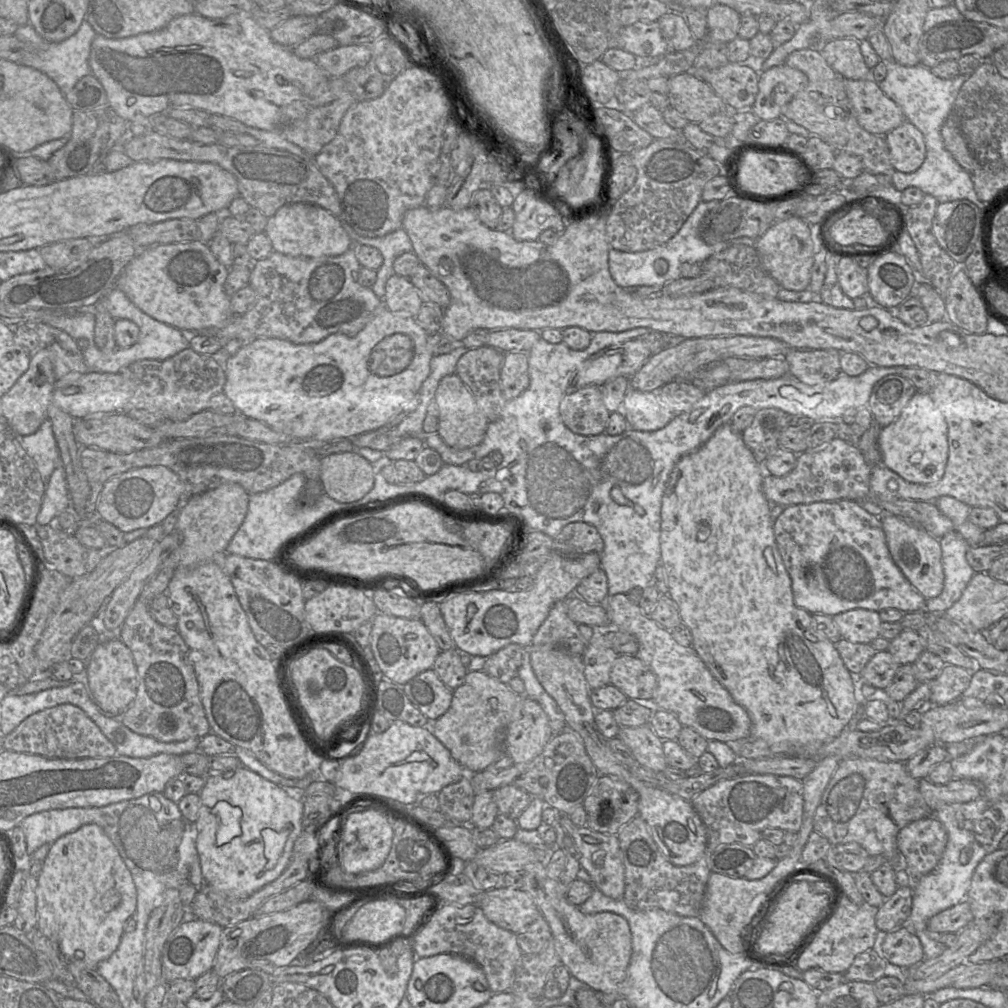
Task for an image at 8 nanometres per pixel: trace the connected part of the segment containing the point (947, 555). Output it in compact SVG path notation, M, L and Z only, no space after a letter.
M956 531L949 532L939 539L942 553L944 585L941 594L926 599L928 614L943 614L958 601L975 574L966 560L969 544Z

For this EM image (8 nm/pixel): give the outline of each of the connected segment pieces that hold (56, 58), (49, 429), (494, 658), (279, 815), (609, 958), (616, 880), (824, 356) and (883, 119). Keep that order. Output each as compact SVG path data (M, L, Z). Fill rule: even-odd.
M85 18L77 32L61 42L46 41L30 23L19 26L14 35L23 42L34 44L38 50L32 55L26 55L19 63L46 74L58 85L63 94L68 93L82 77L91 74L89 66L90 48L97 33Z
M44 420L36 432L20 437L20 445L33 460L46 488L55 468L62 465L51 421Z
M509 644L486 658L483 672L508 684L517 675L522 664L525 648L519 644Z
M240 765L232 770L209 773L205 778L205 784L199 796L201 806L196 821L196 850L201 864L204 883L211 885L219 893L228 898L241 899L251 896L256 891L276 880L284 872L289 864L294 843L303 830L303 801L300 794L288 795L282 787ZM219 801L226 801L242 811L240 819L241 835L234 837L230 842L222 846L217 846L216 844L219 820L211 811Z
M538 861L538 862L529 864L528 866L526 866L523 872L515 872L515 873L523 873L524 875L523 890L525 890L530 895L530 897L533 899L533 901L539 908L542 916L545 918L545 920L549 924L549 927L553 935L553 940L555 942L556 951L561 959L562 964L568 968L570 974L573 977L576 977L581 982L583 982L586 986L595 990L599 994L615 993L617 989L624 983L627 977L627 970L628 970L628 966L629 966L631 955L632 955L632 935L631 935L629 923L626 920L626 918L613 912L600 912L595 914L584 914L583 912L581 912L579 907L571 904L568 901L567 895L563 893L563 890L561 886L559 885L559 882L548 876L546 871L545 861Z
M566 814L561 815L559 824L563 827L566 834L573 838L580 853L580 864L588 872L597 888L612 899L623 899L625 893L625 873L617 835L596 832L587 826L579 827Z
M790 349L784 358L789 365L789 374L813 386L833 381L842 374L840 356L841 352L836 349Z
M872 77L844 80L847 97L859 125L877 136L885 136L905 120L900 107L887 97Z

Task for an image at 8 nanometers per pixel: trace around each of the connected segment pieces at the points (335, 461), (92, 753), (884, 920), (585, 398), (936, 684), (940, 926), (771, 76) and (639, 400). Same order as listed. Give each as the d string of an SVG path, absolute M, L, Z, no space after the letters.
M354 451L321 458L323 492L339 503L356 502L374 486L372 464Z
M60 704L28 716L4 737L4 749L59 759L106 758L117 754L94 721L73 704Z
M899 887L887 898L876 914L876 926L885 933L908 925L912 909L913 890L911 887Z
M596 385L565 395L559 410L566 427L582 436L605 433L611 414L604 405L602 387Z
M945 665L931 682L930 704L942 706L958 700L968 688L973 671L956 665Z
M966 899L932 916L927 922L927 929L935 933L959 933L973 919L970 903Z
M785 63L760 72L758 93L751 110L759 120L781 117L786 104L806 87L808 78L798 69Z
M631 388L625 394L622 409L629 428L637 431L659 430L675 416L659 401L656 392Z

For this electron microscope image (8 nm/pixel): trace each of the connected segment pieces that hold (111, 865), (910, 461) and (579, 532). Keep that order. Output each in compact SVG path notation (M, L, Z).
M85 824L51 844L37 880L37 928L57 943L68 962L81 961L96 970L97 964L117 949L124 923L135 914L137 907L136 886L117 848L100 826Z
M917 391L901 415L889 426L881 428L878 446L881 464L914 484L935 484L945 472L948 460L948 426L941 411L927 392Z
M585 522L567 524L553 539L553 551L567 558L581 557L590 552L601 554L604 542L598 530Z

